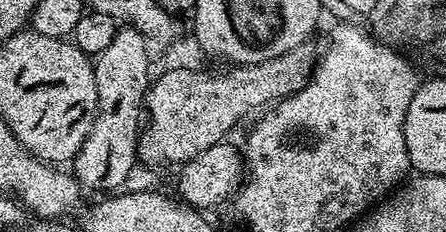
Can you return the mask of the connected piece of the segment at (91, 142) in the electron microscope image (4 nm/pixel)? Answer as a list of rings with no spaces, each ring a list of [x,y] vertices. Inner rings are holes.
[[[135,28],[117,29],[114,40],[106,48],[106,52],[95,55],[96,72],[96,115],[92,121],[90,132],[70,163],[71,173],[81,187],[100,192],[116,192],[138,166],[136,142],[142,129],[142,107],[150,85],[148,78],[148,46],[145,38]]]

